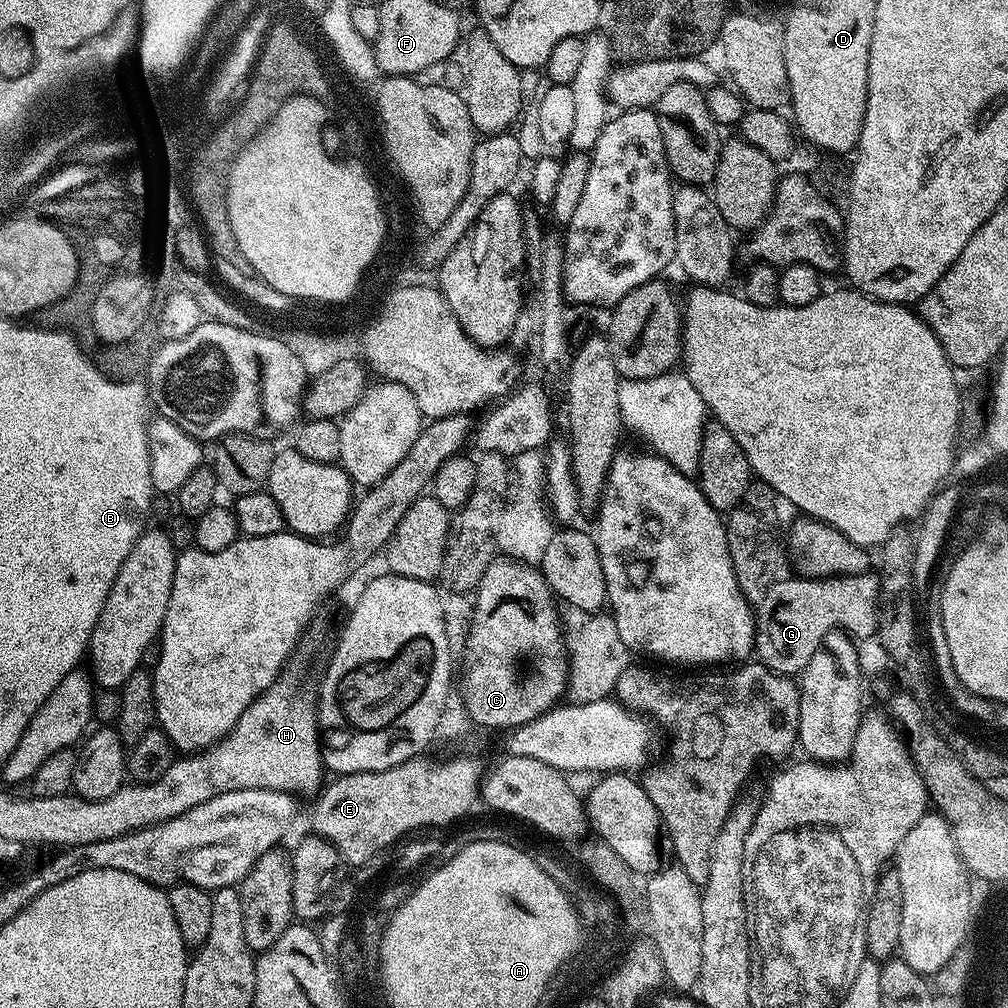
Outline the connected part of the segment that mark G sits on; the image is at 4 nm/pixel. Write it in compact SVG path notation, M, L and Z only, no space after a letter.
M836 578L799 579L777 579L758 608L755 655L765 668L789 678L803 672L810 658L821 651L826 634L837 627L846 591L845 585Z

